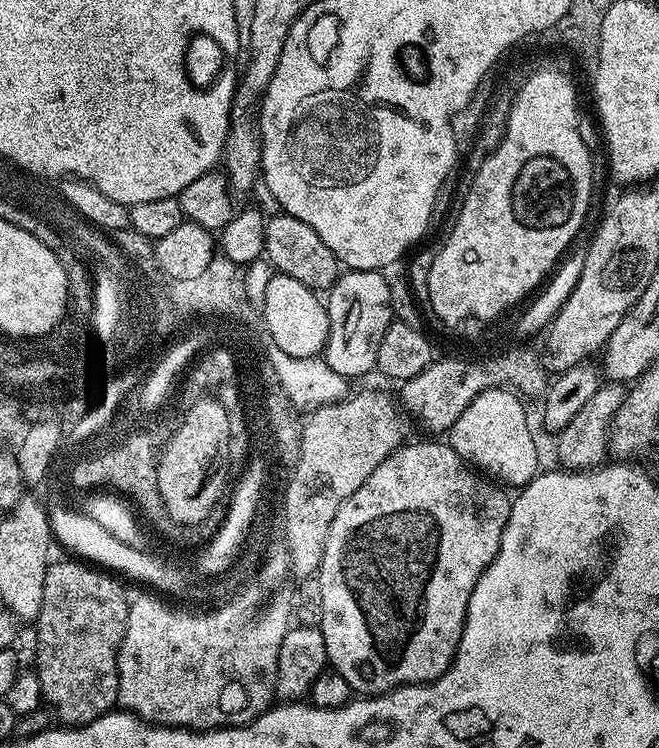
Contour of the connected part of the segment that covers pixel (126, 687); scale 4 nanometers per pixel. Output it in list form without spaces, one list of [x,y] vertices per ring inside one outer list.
[[[287,551],[276,553],[274,558],[265,559],[263,567],[259,569],[257,580],[248,582],[245,589],[236,592],[233,600],[217,606],[213,612],[188,613],[184,608],[171,608],[159,595],[144,594],[131,601],[128,606],[128,621],[126,634],[122,638],[118,658],[118,704],[123,711],[132,712],[135,716],[145,720],[147,724],[160,724],[163,728],[190,728],[198,732],[207,732],[210,728],[227,728],[229,726],[243,726],[257,720],[263,712],[273,707],[276,700],[276,679],[278,678],[278,650],[282,646],[282,638],[294,620],[294,592],[288,589],[290,565]]]

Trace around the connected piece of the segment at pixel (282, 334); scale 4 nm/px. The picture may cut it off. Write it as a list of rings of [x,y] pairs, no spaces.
[[[273,273],[270,282],[267,283],[264,291],[264,299],[262,301],[262,321],[265,324],[272,339],[278,348],[291,357],[312,357],[319,355],[324,344],[328,341],[329,336],[329,316],[325,303],[316,298],[317,293],[310,288],[304,286],[297,279],[290,278],[289,275]]]

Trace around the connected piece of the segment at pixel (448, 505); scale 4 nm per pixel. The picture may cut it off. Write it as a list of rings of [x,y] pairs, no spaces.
[[[405,443],[392,452],[390,458],[386,458],[382,466],[378,466],[378,470],[374,470],[374,474],[370,474],[370,478],[366,478],[366,482],[362,482],[362,486],[358,486],[358,490],[350,494],[350,498],[346,498],[346,502],[342,502],[338,514],[334,514],[334,522],[330,522],[330,534],[326,538],[326,550],[322,554],[318,573],[322,586],[322,622],[318,627],[322,638],[326,638],[329,665],[335,672],[342,674],[346,682],[350,682],[353,693],[364,696],[380,696],[383,692],[393,692],[395,688],[407,684],[428,684],[446,674],[446,670],[452,665],[452,659],[456,657],[458,642],[462,638],[470,594],[480,575],[491,566],[493,558],[498,554],[498,546],[502,542],[502,534],[506,530],[506,522],[512,509],[512,500],[504,493],[507,491],[491,479],[473,471],[452,449],[451,443],[412,443]]]

